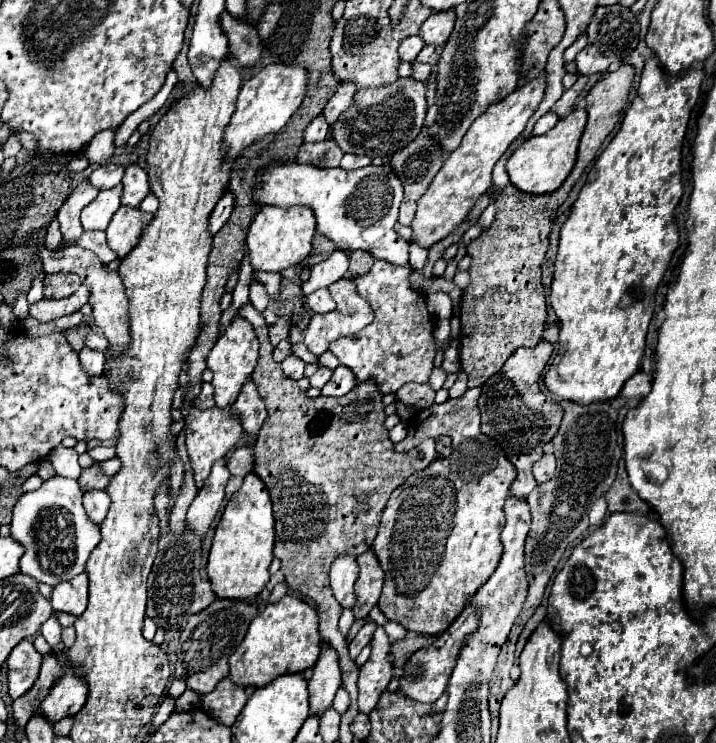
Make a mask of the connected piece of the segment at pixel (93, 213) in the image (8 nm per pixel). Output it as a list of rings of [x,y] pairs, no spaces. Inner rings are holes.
[[[122,184],[106,192],[100,192],[80,214],[84,230],[106,230],[110,218],[120,206],[120,194],[122,194]]]

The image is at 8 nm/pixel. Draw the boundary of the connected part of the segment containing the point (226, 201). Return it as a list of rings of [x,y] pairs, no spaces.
[[[226,192],[226,196],[220,198],[220,202],[214,206],[214,210],[212,210],[210,218],[208,218],[208,232],[210,232],[210,236],[214,236],[226,224],[226,220],[230,218],[232,208],[234,208],[234,198]]]

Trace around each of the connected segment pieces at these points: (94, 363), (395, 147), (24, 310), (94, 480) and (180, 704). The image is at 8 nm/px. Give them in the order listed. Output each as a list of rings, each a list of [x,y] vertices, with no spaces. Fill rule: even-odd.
[[[84,348],[80,352],[80,362],[86,374],[90,376],[100,376],[102,374],[102,364],[104,364],[104,352],[92,352],[88,348]]]
[[[400,78],[382,88],[362,88],[362,92],[356,92],[350,108],[342,114],[342,120],[338,120],[334,140],[348,154],[390,160],[394,152],[402,150],[418,136],[424,126],[424,114],[426,86],[414,78]]]
[[[18,294],[16,300],[10,304],[12,306],[12,312],[18,320],[24,320],[28,316],[28,300],[26,300],[26,294]]]
[[[94,466],[90,468],[84,468],[82,470],[82,476],[78,478],[78,484],[82,488],[82,492],[88,492],[88,490],[104,490],[106,484],[108,484],[108,478],[98,472]]]
[[[186,690],[180,698],[176,698],[176,710],[190,710],[190,708],[194,708],[194,706],[198,706],[200,704],[200,694],[198,692],[194,692],[194,690]]]

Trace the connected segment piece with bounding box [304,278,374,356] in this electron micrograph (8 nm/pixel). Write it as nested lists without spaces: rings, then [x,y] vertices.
[[[340,278],[340,280],[336,280],[334,284],[328,286],[328,292],[330,292],[330,296],[336,302],[336,310],[326,312],[326,314],[312,314],[312,318],[308,322],[308,328],[306,328],[306,340],[304,340],[304,344],[316,356],[324,354],[334,340],[344,338],[344,336],[350,336],[350,334],[366,328],[374,320],[374,312],[372,312],[370,304],[358,294],[354,280]]]

